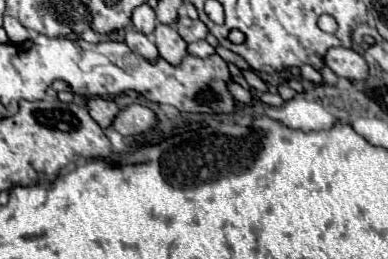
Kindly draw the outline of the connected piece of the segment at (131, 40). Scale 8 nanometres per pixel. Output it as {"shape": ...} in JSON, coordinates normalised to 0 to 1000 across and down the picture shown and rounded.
{"shape":[[[325,120],[325,174],[330,174],[345,205],[376,220],[381,236],[402,236],[402,228],[407,228],[407,189],[402,189],[402,174],[397,174],[371,127]]]}

